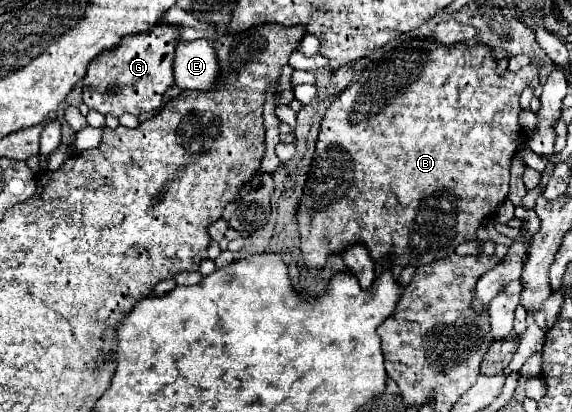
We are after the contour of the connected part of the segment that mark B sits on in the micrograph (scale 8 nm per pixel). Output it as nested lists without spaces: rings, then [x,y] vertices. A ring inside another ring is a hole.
[[[433,38],[425,40],[409,40],[405,44],[393,42],[387,46],[387,50],[375,50],[365,58],[365,70],[361,76],[341,92],[341,96],[327,108],[321,128],[319,128],[319,138],[317,138],[317,148],[313,154],[313,162],[307,172],[307,184],[303,186],[303,196],[301,204],[297,206],[297,228],[299,228],[299,238],[301,238],[301,252],[305,258],[305,266],[311,274],[319,274],[319,270],[325,266],[327,256],[331,254],[341,254],[341,250],[353,246],[353,244],[363,244],[371,258],[381,264],[387,262],[391,264],[391,270],[395,268],[405,268],[405,266],[425,266],[435,260],[447,258],[449,254],[455,252],[455,246],[467,240],[477,240],[477,228],[495,216],[497,206],[507,198],[509,194],[509,168],[511,168],[511,158],[515,152],[521,148],[525,142],[525,136],[521,132],[521,126],[517,122],[519,114],[519,94],[525,86],[533,82],[533,78],[539,76],[537,66],[529,64],[527,70],[519,70],[517,74],[511,74],[509,70],[505,76],[497,76],[495,68],[497,62],[491,56],[491,48],[483,44],[455,44],[455,46],[443,46],[435,42]]]

